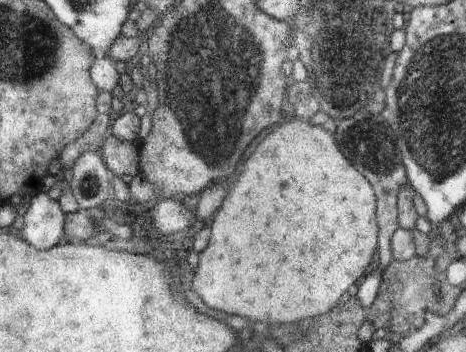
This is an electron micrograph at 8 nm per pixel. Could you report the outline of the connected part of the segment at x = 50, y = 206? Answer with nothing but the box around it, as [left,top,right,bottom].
[22,193,65,249]

